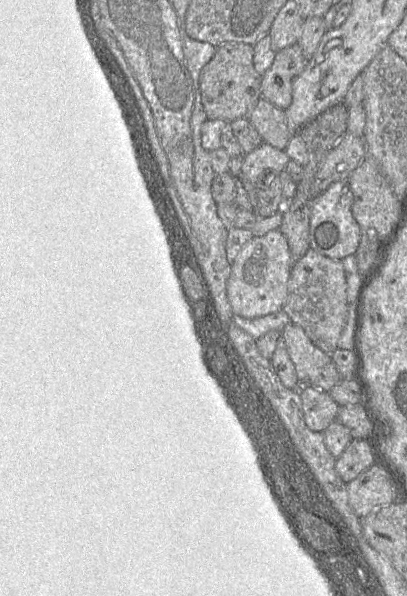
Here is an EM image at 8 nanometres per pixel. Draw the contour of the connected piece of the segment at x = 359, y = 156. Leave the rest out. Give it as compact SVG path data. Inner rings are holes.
M345 132L321 162L311 184L311 197L319 196L333 182L348 179L366 156L364 138Z

